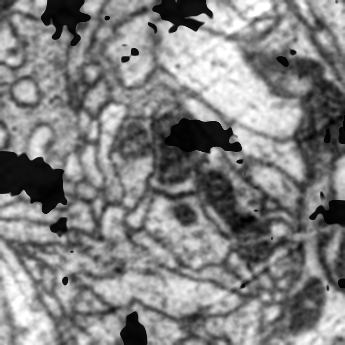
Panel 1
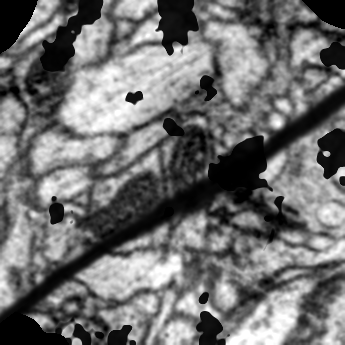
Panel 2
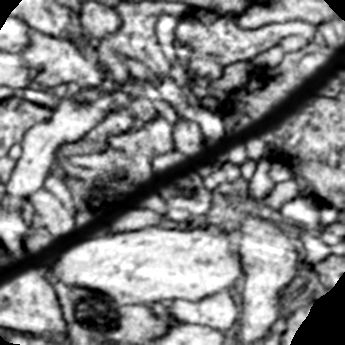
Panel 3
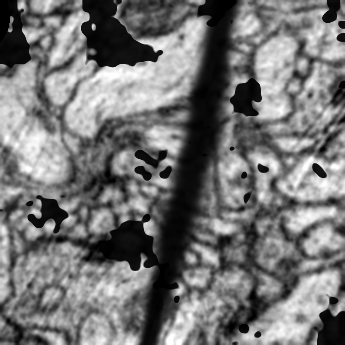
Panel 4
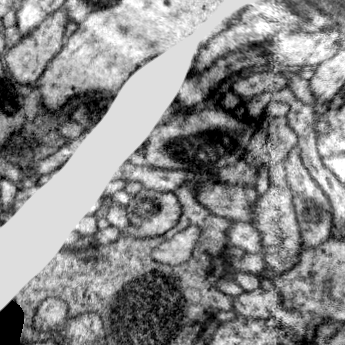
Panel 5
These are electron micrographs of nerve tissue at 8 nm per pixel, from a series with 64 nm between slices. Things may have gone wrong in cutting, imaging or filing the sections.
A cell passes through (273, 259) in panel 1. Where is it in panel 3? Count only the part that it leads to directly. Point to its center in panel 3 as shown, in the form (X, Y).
(56, 219)

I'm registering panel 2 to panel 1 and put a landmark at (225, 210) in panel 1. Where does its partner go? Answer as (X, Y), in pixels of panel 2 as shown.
(122, 214)

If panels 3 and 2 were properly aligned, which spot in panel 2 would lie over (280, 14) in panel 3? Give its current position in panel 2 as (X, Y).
(328, 270)

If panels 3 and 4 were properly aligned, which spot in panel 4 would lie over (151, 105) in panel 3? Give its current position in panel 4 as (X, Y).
(209, 206)

